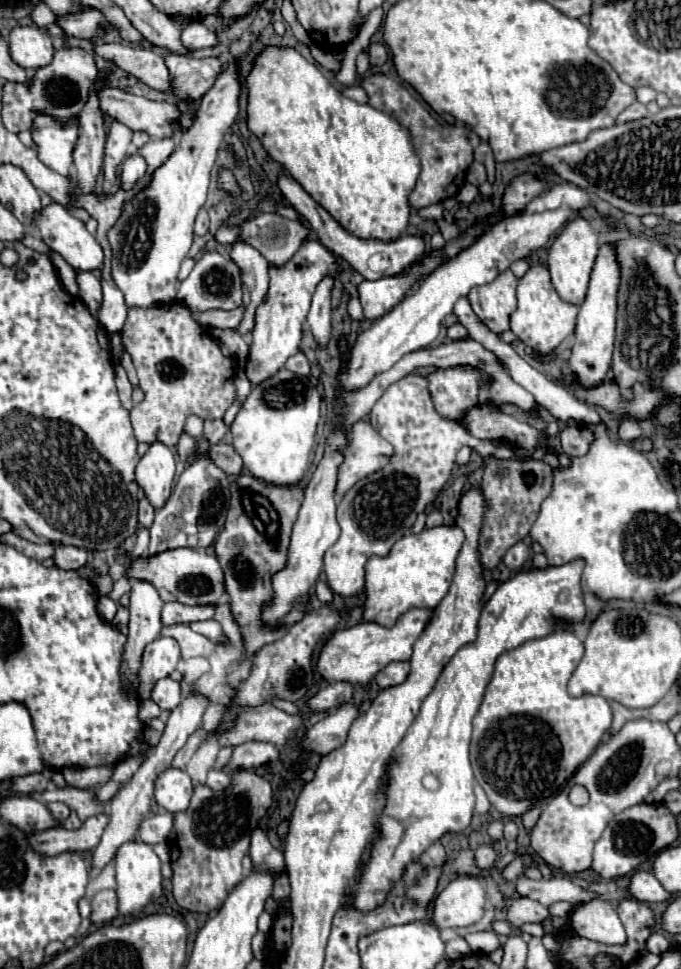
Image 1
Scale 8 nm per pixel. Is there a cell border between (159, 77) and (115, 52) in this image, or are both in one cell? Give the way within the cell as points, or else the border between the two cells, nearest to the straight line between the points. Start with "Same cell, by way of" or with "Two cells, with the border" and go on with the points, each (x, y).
Same cell, by way of (138, 72)

